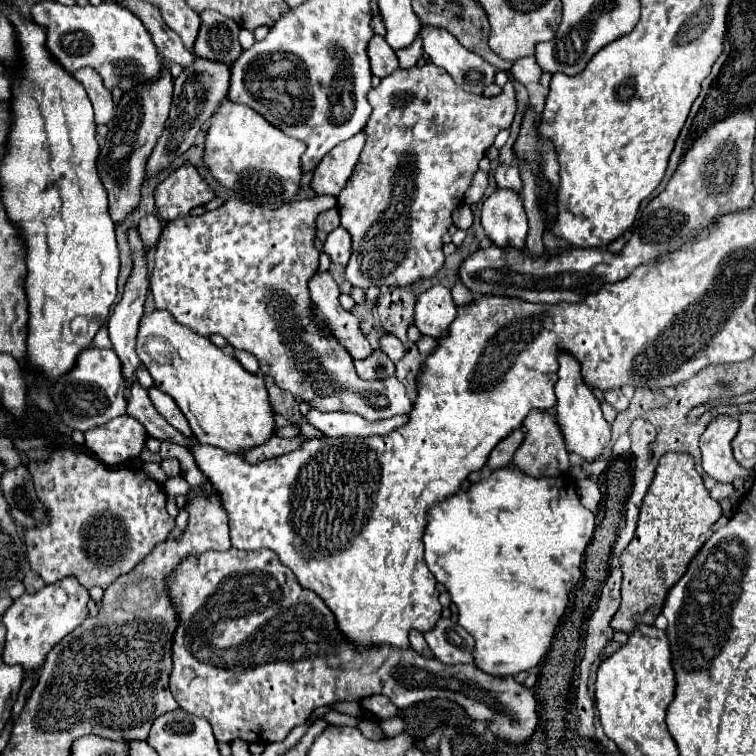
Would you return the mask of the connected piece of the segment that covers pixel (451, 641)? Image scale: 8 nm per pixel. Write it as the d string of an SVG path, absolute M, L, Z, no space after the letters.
M440 619L432 631L424 633L424 639L440 663L474 663L474 639L466 629L450 619Z

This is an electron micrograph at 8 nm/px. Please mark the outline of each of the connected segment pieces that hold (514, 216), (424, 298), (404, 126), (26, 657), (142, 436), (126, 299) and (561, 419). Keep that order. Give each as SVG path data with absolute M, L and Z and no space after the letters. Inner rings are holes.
M512 189L494 191L482 205L482 227L500 249L524 249L528 217L522 199Z
M442 285L430 287L418 297L418 307L414 309L414 325L428 337L442 339L448 335L448 327L456 317L456 305L452 301L450 289Z
M426 63L422 67L396 69L392 75L384 77L378 87L370 89L368 99L374 111L366 123L366 147L346 187L338 195L340 225L352 235L352 257L346 267L346 279L362 289L372 285L410 285L432 277L444 265L442 237L452 225L452 211L464 203L464 193L478 171L478 161L486 155L494 137L502 129L508 129L514 119L514 87L506 83L496 97L468 93L460 89L442 67ZM420 119L430 119L432 137L426 141L414 135L414 127Z
M62 579L54 585L46 585L34 595L20 595L2 617L8 631L2 661L6 665L20 665L24 675L38 671L44 665L48 651L88 617L88 599L88 591L76 579Z
M130 415L116 417L102 427L86 431L86 447L106 465L122 465L140 455L148 435Z
M130 229L128 231L128 241L130 241L130 247L132 247L132 273L130 273L130 279L126 281L126 287L124 287L124 295L120 299L120 303L114 307L114 315L108 319L108 331L110 331L110 341L112 341L112 349L116 351L118 359L122 361L122 375L124 375L124 381L126 385L130 387L134 381L136 381L136 369L140 365L140 357L136 355L136 333L138 333L138 323L140 323L140 317L144 313L144 299L146 299L146 293L148 293L148 259L146 259L146 249L142 249L142 241L138 239L138 231L136 229Z
M560 351L558 355L558 383L556 383L556 417L558 425L564 433L566 447L578 455L582 455L586 461L594 461L602 455L606 443L610 443L610 425L602 417L600 403L594 397L592 389L584 383L584 377L580 373L580 361L574 355L568 355L566 351Z

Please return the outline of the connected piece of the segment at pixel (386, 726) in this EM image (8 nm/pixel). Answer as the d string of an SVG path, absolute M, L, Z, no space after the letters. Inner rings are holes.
M398 716L379 720L378 723L387 737L394 737L405 731L405 723Z

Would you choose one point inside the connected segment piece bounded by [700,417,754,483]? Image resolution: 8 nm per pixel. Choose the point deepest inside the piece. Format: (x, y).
(717, 460)

